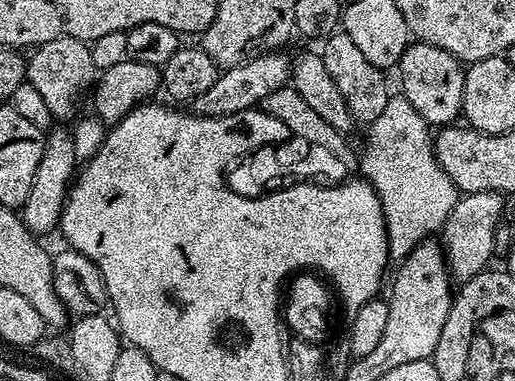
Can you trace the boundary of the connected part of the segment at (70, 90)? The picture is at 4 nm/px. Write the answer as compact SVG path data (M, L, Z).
M61 36L37 46L27 58L27 82L36 87L36 91L44 98L50 115L55 119L64 119L76 109L84 91L91 88L95 82L98 70L92 61L90 46L87 42L72 39L71 36Z

